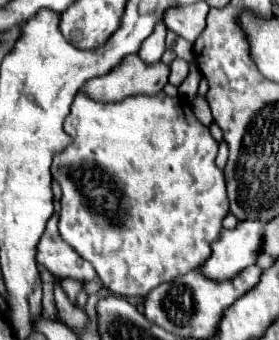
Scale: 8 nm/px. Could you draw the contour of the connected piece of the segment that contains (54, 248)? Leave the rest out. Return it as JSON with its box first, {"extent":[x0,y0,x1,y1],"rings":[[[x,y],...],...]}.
{"extent":[36,214,96,282],"rings":[[[54,214],[38,244],[36,254],[38,264],[48,268],[58,278],[74,278],[80,282],[90,282],[96,278],[96,270],[92,270],[92,264],[80,258],[62,238],[58,232],[58,216]]]}

